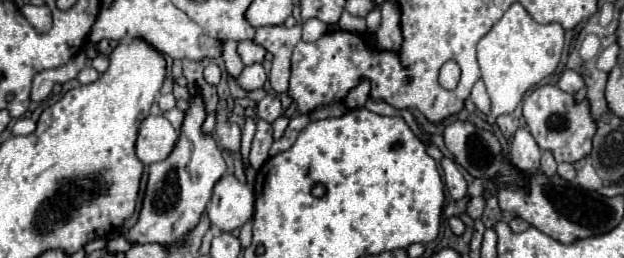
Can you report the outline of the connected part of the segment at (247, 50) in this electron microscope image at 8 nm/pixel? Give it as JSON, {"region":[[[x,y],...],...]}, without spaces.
{"region":[[[245,40],[245,42],[239,42],[239,46],[237,46],[237,54],[241,56],[243,64],[249,66],[249,64],[261,62],[261,58],[265,58],[267,50],[265,50],[263,46],[257,46],[253,40]]]}

